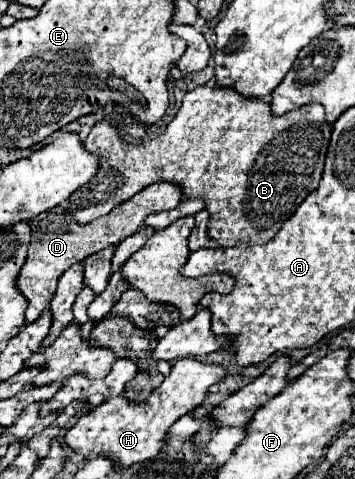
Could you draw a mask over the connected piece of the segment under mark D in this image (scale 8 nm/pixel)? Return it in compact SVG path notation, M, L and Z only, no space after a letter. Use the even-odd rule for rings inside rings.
M157 181L153 185L147 185L143 191L135 193L133 199L127 199L123 203L119 203L109 215L103 215L87 225L81 225L73 219L71 211L67 211L67 207L59 205L55 209L45 211L43 215L37 215L31 221L31 231L33 231L33 239L31 239L31 247L29 247L29 255L27 261L23 265L23 271L17 279L17 287L19 291L27 297L29 307L27 307L27 323L35 321L43 309L49 307L55 291L57 291L57 281L59 277L77 261L83 261L85 257L101 251L107 245L117 245L121 243L125 237L133 235L135 231L139 231L143 227L143 221L149 213L155 211L163 211L163 209L175 209L183 199L183 191L181 185L175 185L171 181Z

